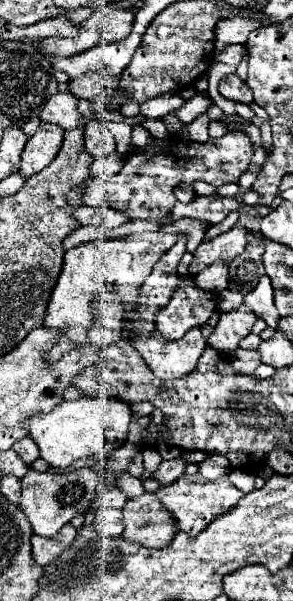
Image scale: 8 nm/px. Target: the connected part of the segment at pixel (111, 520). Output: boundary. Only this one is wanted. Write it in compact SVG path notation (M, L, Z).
M98 509L96 519L94 519L96 533L102 537L114 537L122 535L124 523L122 523L122 511L120 509Z

